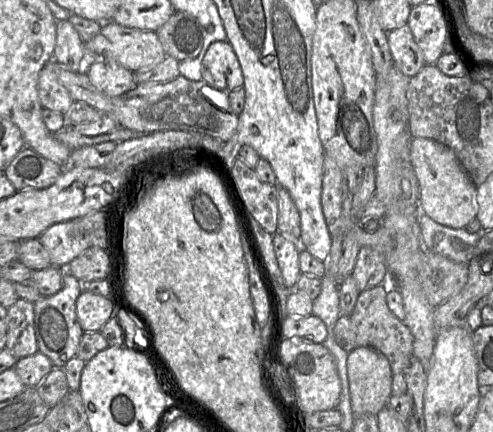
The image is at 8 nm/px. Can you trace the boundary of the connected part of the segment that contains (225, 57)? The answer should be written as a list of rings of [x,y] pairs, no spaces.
[[[227,40],[210,44],[201,63],[201,76],[211,88],[226,93],[243,87],[240,63]]]

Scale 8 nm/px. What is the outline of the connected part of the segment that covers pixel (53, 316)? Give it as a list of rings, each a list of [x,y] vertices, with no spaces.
[[[65,271],[63,288],[56,294],[48,297],[41,297],[34,303],[34,328],[38,351],[51,360],[54,368],[63,368],[70,359],[76,356],[80,340],[84,333],[76,314],[76,300],[82,292],[82,283],[89,282],[81,282],[71,273]]]

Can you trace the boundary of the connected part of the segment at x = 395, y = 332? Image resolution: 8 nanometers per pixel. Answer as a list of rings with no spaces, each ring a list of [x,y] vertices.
[[[387,280],[383,284],[360,292],[349,318],[356,334],[357,347],[368,346],[380,351],[388,359],[393,375],[404,374],[413,355],[413,335],[403,321],[390,311],[386,302],[389,288],[390,283]]]

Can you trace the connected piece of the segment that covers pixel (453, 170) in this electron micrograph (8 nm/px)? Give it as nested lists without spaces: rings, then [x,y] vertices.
[[[412,138],[410,160],[419,183],[419,208],[433,221],[454,229],[465,228],[476,218],[476,186],[457,156],[446,145],[429,138]]]

